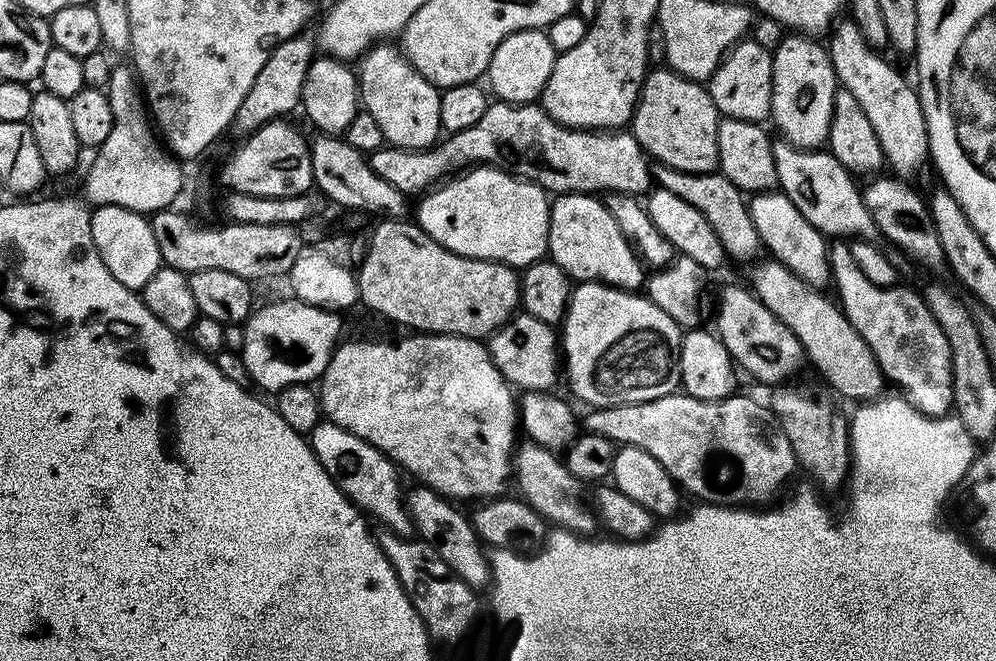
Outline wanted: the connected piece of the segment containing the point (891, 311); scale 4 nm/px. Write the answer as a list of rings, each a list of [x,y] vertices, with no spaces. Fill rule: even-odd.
[[[836,242],[831,245],[829,253],[830,276],[835,288],[838,290],[838,302],[844,311],[849,322],[862,336],[863,340],[872,340],[870,345],[871,352],[880,365],[880,371],[892,383],[896,382],[901,388],[899,393],[908,404],[918,409],[924,416],[945,416],[955,405],[953,396],[953,360],[951,350],[938,326],[937,320],[930,314],[929,306],[923,300],[923,295],[908,288],[900,288],[901,285],[895,284],[890,288],[875,286],[866,274],[854,263],[853,254],[849,245],[844,242]]]

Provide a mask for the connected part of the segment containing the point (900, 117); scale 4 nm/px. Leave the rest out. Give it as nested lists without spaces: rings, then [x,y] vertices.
[[[844,18],[831,29],[826,40],[828,57],[836,71],[839,87],[845,92],[854,94],[854,99],[862,106],[870,126],[874,126],[874,134],[878,134],[878,142],[882,146],[884,163],[897,177],[913,178],[927,165],[930,160],[928,150],[928,127],[924,117],[924,107],[920,105],[920,93],[915,87],[908,85],[908,80],[888,60],[883,60],[881,53],[872,48],[862,38],[862,30],[851,18]]]

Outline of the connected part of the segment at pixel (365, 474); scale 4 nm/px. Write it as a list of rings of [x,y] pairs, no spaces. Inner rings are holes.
[[[331,422],[317,423],[310,432],[310,443],[318,462],[328,471],[328,475],[335,479],[340,491],[360,509],[361,513],[381,520],[384,523],[381,525],[385,529],[397,534],[407,533],[407,528],[410,528],[410,513],[406,507],[405,497],[400,497],[400,484],[396,481],[398,468],[393,461],[374,445],[367,444],[362,438]]]

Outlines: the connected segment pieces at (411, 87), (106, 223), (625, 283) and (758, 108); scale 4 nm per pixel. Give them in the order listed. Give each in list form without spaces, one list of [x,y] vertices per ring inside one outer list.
[[[380,42],[375,46],[368,49],[364,53],[362,59],[358,64],[358,81],[359,81],[359,99],[362,101],[363,111],[374,114],[374,119],[377,120],[378,126],[382,126],[382,134],[384,135],[385,141],[391,147],[394,148],[411,148],[413,150],[423,150],[426,148],[433,147],[437,143],[438,137],[441,135],[442,129],[440,126],[440,94],[441,89],[437,88],[435,84],[429,82],[425,76],[418,74],[418,70],[414,70],[414,66],[409,64],[407,60],[404,59],[401,49],[399,47],[393,46],[391,48],[391,43]]]
[[[102,205],[92,213],[86,231],[93,235],[92,245],[98,250],[102,262],[106,262],[106,270],[110,270],[110,274],[114,274],[122,286],[139,293],[162,267],[151,219],[120,205]]]
[[[570,192],[557,195],[551,201],[547,255],[573,281],[599,282],[625,290],[639,289],[646,280],[645,265],[638,259],[622,230],[618,230],[617,217],[596,200],[599,199],[592,194]]]
[[[745,38],[732,47],[706,81],[708,93],[717,112],[729,120],[767,121],[772,115],[773,86],[772,53],[758,46],[758,42],[751,38]]]

